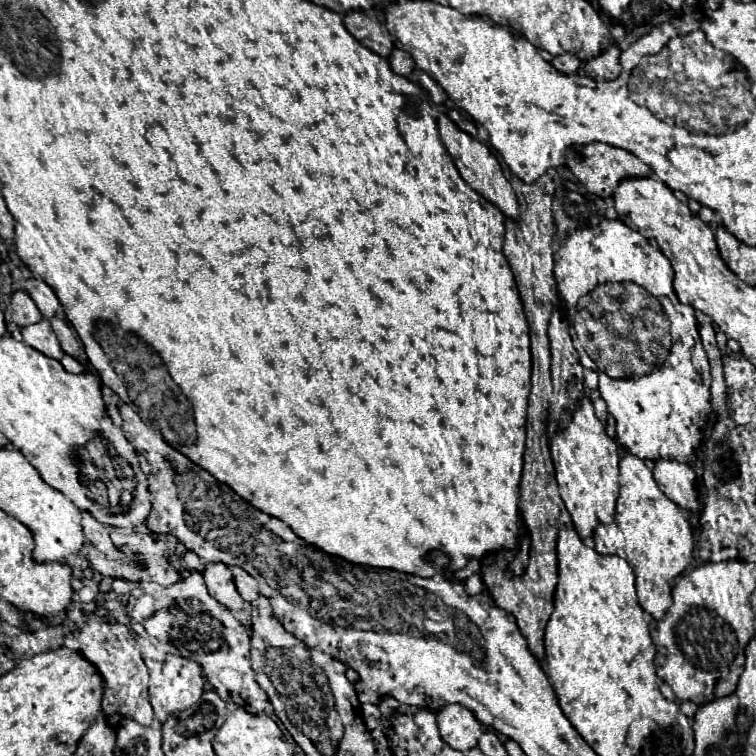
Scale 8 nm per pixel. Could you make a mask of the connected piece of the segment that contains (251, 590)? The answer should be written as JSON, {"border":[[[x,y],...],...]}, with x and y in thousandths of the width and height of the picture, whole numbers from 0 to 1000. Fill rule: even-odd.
{"border":[[[307,749],[304,754],[307,754],[307,765],[310,765],[310,772],[312,772],[315,786],[320,788],[320,794],[325,794],[325,796],[339,794],[341,791],[339,767],[331,759],[325,759],[320,751],[315,751],[315,749]]]}

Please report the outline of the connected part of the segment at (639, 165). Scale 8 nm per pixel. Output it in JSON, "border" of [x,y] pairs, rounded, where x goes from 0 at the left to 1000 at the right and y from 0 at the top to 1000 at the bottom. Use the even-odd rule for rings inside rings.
{"border":[[[786,188],[770,196],[770,206],[757,220],[759,233],[778,249],[778,254],[807,262],[817,241],[828,235],[860,233],[860,222],[839,204]]]}

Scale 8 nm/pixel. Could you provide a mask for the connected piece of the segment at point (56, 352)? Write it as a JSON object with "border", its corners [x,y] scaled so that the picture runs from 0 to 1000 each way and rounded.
{"border":[[[56,421],[56,423],[48,426],[48,429],[32,431],[26,439],[29,439],[32,452],[34,452],[40,460],[56,466],[58,471],[71,474],[71,476],[79,476],[79,474],[85,471],[85,466],[82,466],[79,455],[77,455],[71,439],[66,437],[66,429],[63,429],[61,421]]]}

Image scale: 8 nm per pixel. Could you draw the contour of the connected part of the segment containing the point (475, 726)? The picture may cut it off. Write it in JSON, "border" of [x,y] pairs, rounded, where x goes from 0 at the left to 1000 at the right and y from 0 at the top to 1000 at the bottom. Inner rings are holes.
{"border":[[[590,931],[579,942],[579,966],[598,989],[616,995],[619,989],[630,987],[635,958],[616,934]]]}

